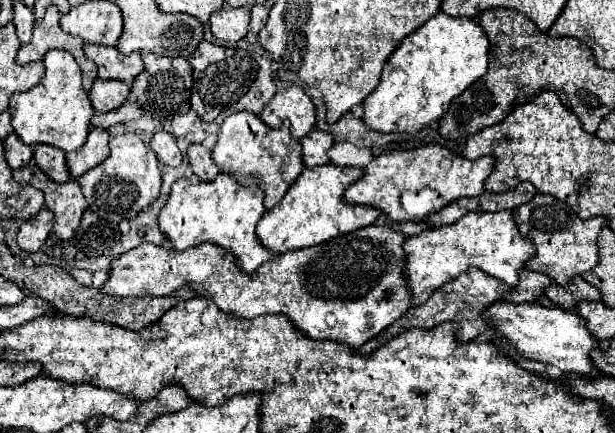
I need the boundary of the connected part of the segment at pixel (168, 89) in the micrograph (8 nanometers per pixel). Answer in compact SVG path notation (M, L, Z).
M144 54L144 72L134 78L130 92L136 102L156 116L158 120L168 120L176 114L186 114L190 110L190 90L192 90L192 66L186 58L166 58L158 54Z

